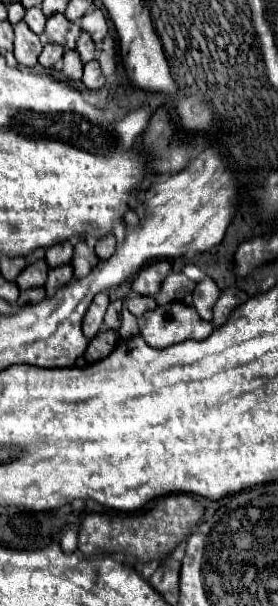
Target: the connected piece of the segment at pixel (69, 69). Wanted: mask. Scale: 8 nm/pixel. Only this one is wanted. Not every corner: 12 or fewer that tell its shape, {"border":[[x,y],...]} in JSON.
{"border":[[65,50],[63,72],[81,80],[83,62],[77,50]]}

